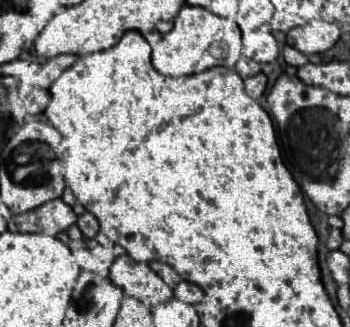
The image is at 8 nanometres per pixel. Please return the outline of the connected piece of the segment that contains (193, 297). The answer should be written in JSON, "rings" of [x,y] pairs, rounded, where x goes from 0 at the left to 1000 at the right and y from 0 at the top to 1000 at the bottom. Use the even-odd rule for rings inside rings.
{"rings":[[[514,862],[497,881],[497,905],[520,924],[537,924],[537,930],[566,930],[583,917],[583,893],[571,887],[571,875],[560,875],[549,862]]]}

